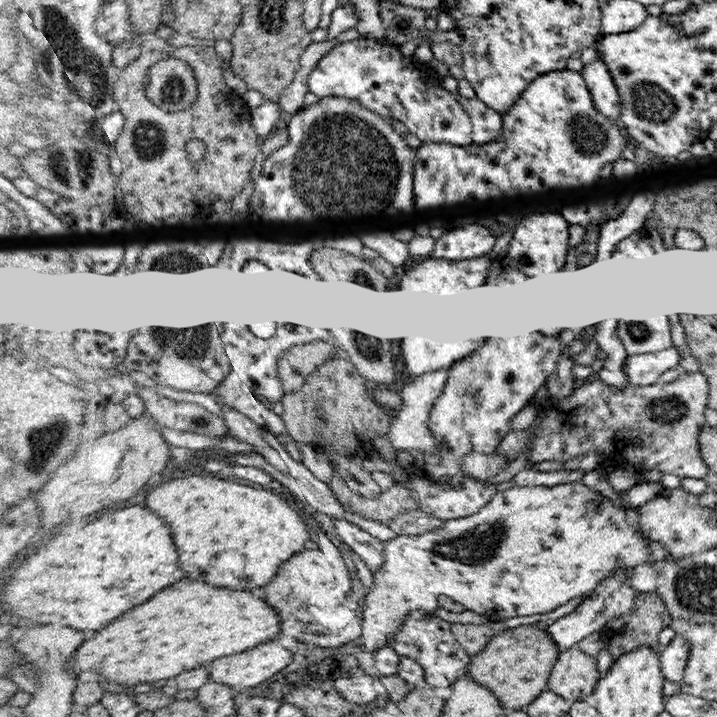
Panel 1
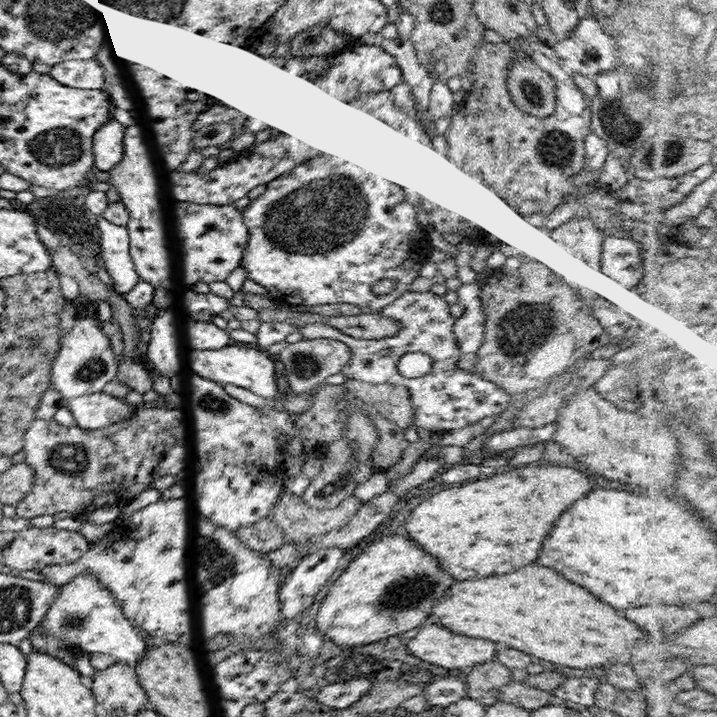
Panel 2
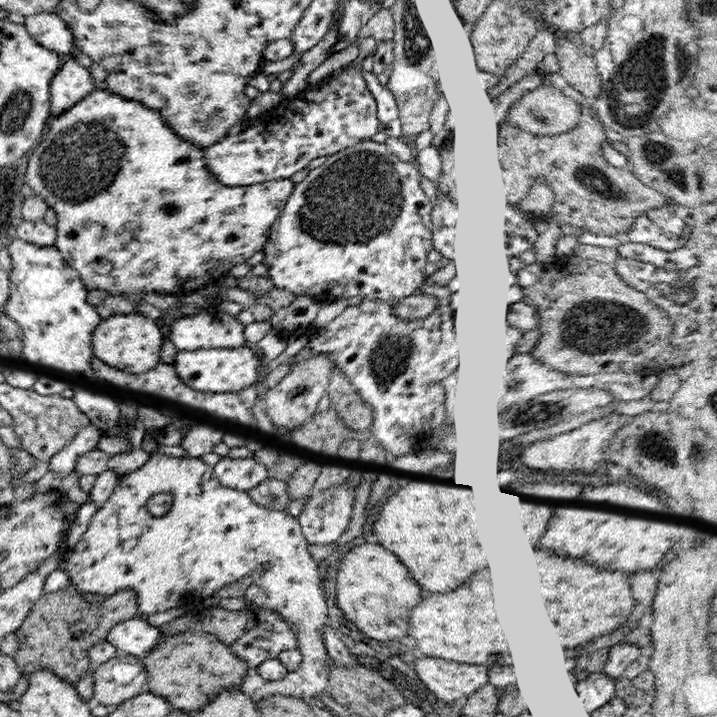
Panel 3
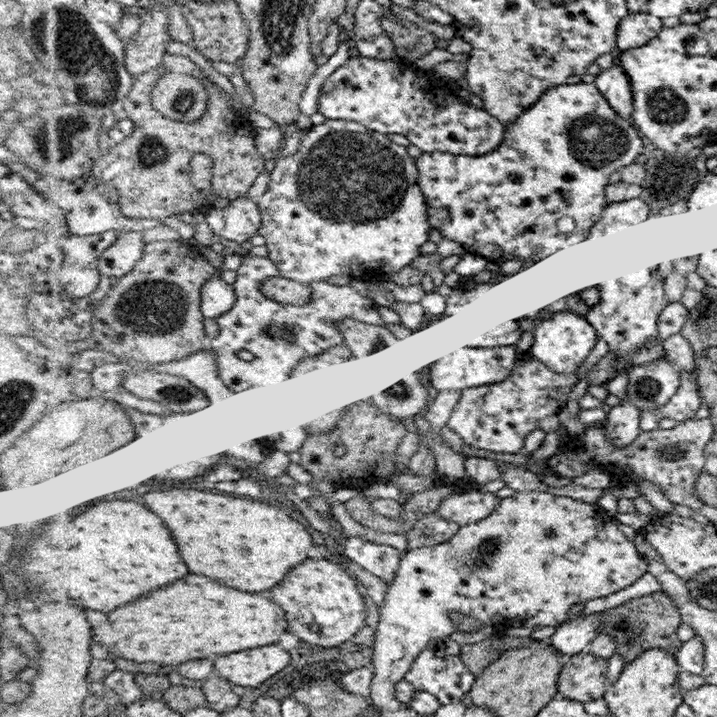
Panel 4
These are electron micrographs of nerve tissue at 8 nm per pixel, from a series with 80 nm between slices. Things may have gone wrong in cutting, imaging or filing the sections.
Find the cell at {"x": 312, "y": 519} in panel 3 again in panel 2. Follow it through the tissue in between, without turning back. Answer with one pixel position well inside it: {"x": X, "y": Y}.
{"x": 297, "y": 592}

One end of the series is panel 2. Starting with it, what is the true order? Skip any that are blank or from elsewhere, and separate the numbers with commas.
2, 1, 4, 3

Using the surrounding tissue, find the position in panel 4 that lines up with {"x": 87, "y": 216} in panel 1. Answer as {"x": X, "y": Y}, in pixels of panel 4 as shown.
{"x": 60, "y": 183}

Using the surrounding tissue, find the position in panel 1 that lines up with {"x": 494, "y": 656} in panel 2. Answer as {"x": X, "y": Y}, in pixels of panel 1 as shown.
{"x": 209, "y": 675}

